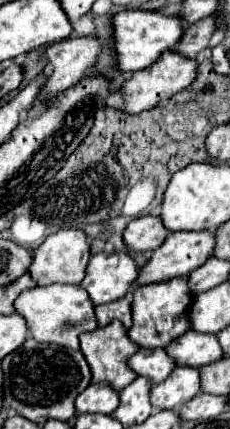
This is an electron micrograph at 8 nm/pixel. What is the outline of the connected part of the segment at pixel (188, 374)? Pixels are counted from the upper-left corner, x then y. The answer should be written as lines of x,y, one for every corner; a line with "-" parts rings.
175,367
169,379
151,389
153,411
177,409
199,393
199,371
193,367

